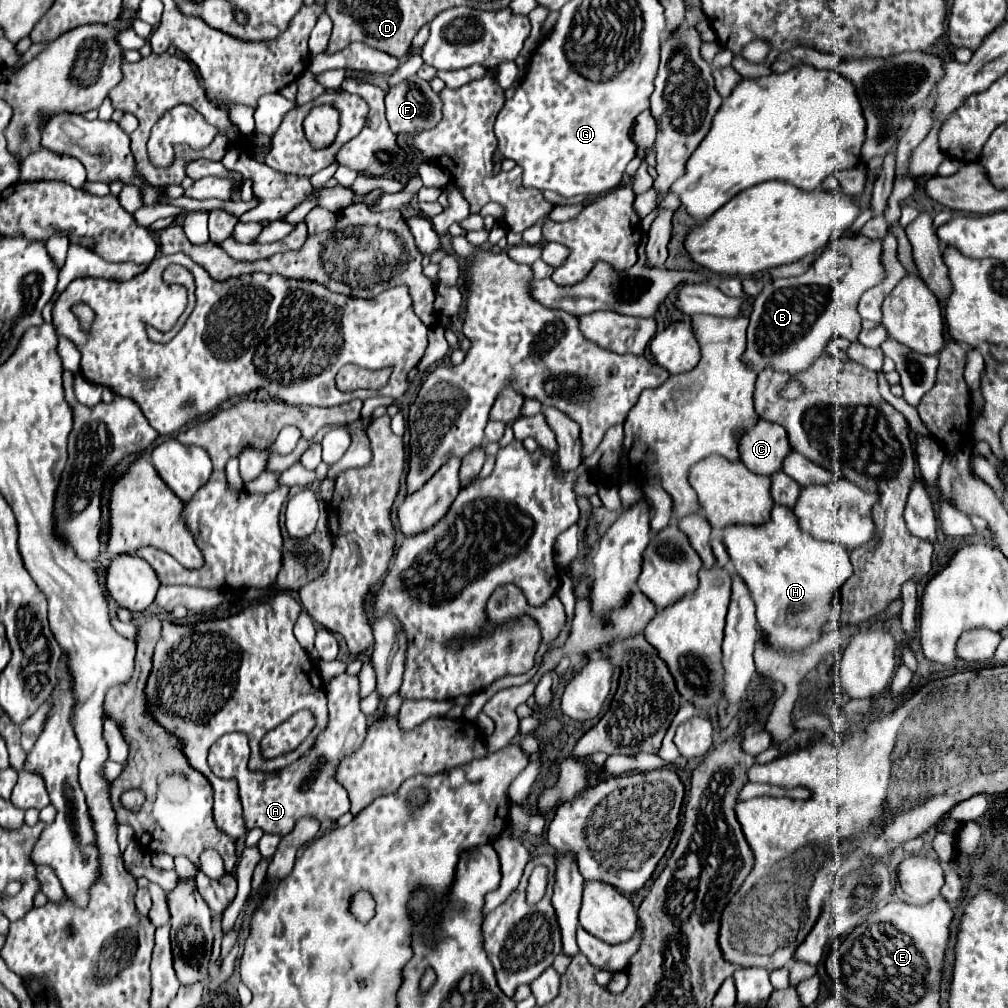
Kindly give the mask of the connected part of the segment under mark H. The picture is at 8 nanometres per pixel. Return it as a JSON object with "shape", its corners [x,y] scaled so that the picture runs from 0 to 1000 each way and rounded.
{"shape":[[[771,500],[765,506],[765,516],[755,522],[723,520],[717,524],[717,540],[723,548],[729,569],[743,583],[743,589],[751,601],[751,621],[761,631],[761,635],[787,647],[811,637],[814,633],[814,621],[826,607],[832,607],[828,601],[832,595],[832,583],[846,569],[842,548],[830,540],[824,540],[822,536],[811,536],[805,530],[795,528],[787,506]]]}

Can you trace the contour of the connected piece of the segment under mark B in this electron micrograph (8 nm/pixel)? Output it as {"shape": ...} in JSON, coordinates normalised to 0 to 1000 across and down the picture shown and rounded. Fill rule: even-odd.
{"shape":[[[852,232],[850,236],[832,234],[820,246],[822,252],[820,250],[814,252],[799,272],[789,276],[765,278],[747,298],[743,312],[743,325],[741,325],[741,347],[737,351],[737,359],[747,369],[753,371],[759,365],[769,365],[769,369],[783,371],[783,375],[789,377],[793,369],[799,369],[807,361],[807,357],[811,357],[820,349],[820,343],[828,333],[834,331],[842,339],[850,337],[854,329],[854,313],[850,310],[850,300],[858,288],[872,282],[876,276],[876,264],[872,260],[874,240],[864,238],[856,232]]]}

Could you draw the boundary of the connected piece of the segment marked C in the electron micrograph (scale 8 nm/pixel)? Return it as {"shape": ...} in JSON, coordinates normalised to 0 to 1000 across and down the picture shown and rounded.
{"shape":[[[751,415],[745,427],[733,433],[733,450],[735,458],[751,470],[763,472],[775,466],[777,454],[785,448],[781,429],[757,415]]]}

